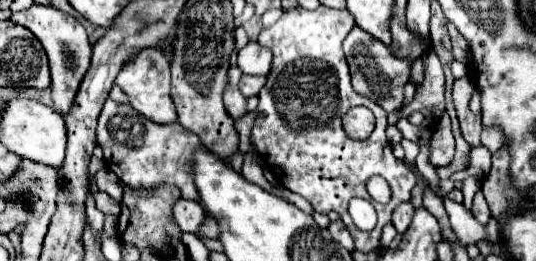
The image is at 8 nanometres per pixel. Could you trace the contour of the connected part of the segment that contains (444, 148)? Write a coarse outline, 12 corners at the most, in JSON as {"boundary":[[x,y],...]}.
{"boundary":[[451,119],[435,121],[429,139],[429,163],[449,165],[455,153]]}

